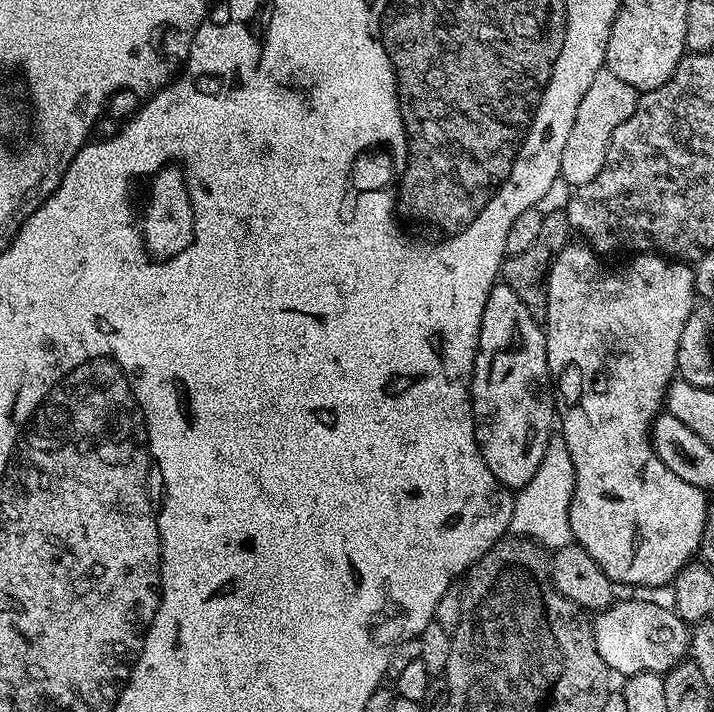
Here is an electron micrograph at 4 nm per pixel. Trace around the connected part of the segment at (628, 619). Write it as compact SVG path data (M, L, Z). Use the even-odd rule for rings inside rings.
M617 599L611 608L595 617L592 633L598 654L613 673L627 678L639 672L669 672L681 663L690 652L690 628L671 607L647 604L644 600Z

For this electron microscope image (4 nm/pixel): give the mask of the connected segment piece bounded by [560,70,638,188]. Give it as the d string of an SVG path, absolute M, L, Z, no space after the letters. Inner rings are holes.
M601 70L597 74L578 105L578 114L574 114L574 127L562 150L560 178L565 179L572 188L598 178L598 173L606 162L606 150L610 150L610 138L614 138L614 130L618 130L618 126L622 126L622 122L626 122L626 118L634 114L637 99L636 88L630 86L630 82L622 82L618 74L607 70Z

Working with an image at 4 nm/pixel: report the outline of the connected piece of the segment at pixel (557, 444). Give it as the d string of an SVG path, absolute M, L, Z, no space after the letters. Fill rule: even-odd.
M558 432L553 433L548 437L547 448L534 478L524 488L519 489L513 497L514 510L511 511L509 531L515 536L534 540L548 550L564 548L572 537L569 526L569 507L572 505L575 485L574 464L570 459L565 438Z

